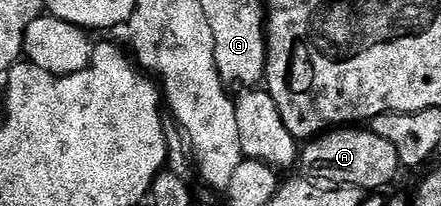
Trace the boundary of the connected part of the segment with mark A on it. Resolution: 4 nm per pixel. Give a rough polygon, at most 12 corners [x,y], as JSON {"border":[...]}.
{"border":[[357,125],[306,142],[299,167],[329,185],[385,187],[395,145]]}

